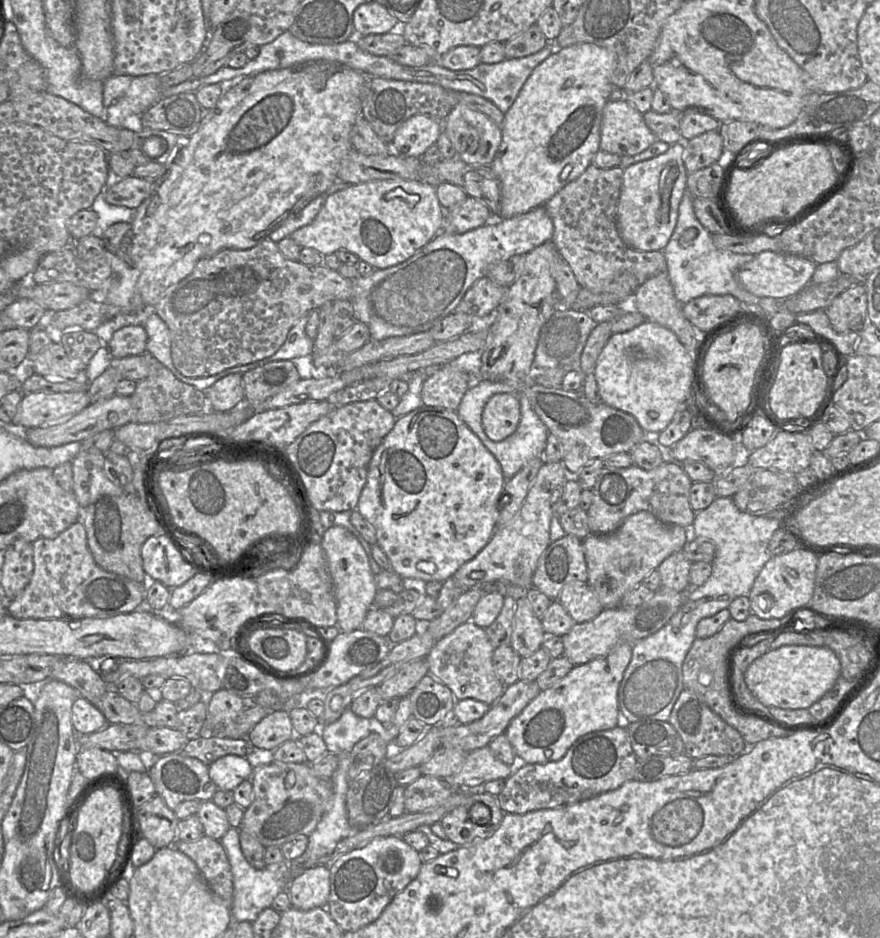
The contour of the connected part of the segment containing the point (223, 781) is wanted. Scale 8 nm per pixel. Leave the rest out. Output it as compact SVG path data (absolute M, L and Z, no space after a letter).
M225 755L209 765L209 776L219 790L233 792L239 784L251 778L253 769L245 757Z

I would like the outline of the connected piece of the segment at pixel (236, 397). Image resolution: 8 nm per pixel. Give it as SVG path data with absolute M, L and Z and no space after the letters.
M229 374L206 391L208 407L215 412L228 412L245 403L242 374Z

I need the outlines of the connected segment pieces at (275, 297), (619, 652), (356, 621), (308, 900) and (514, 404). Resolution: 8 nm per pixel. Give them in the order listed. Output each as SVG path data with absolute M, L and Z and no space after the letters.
M269 238L263 239L256 246L250 249L236 250L224 249L213 256L200 259L193 271L176 284L170 287L161 299L153 306L155 312L167 325L170 332L171 341L171 356L176 369L184 376L191 378L203 378L218 374L228 368L250 364L268 358L275 354L287 339L291 328L298 322L298 320L305 314L313 310L318 310L327 302L334 302L336 300L352 301L354 296L353 280L343 277L337 271L332 270L321 265L305 265L298 260L290 260L286 258L278 249L277 243Z
M623 643L604 656L574 666L569 673L551 687L541 690L521 713L512 719L505 734L517 754L518 764L547 763L560 760L578 738L588 733L612 729L617 725L627 727L629 723L622 719L619 710L618 690L631 660L633 645L632 643Z
M333 526L325 530L321 546L328 565L328 571L334 587L336 601L337 627L340 632L352 632L361 628L362 623L373 608L378 590L368 557L357 538L342 526Z
M317 866L295 876L286 890L291 907L299 910L310 910L325 907L330 895L330 871L327 866Z
M496 393L486 402L482 412L485 434L494 442L512 435L520 420L520 402L516 393Z

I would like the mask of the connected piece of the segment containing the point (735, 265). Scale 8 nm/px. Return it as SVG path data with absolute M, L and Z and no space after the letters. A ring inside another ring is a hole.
M688 191L684 193L679 205L676 227L669 243L663 249L667 262L666 274L672 284L676 299L684 305L693 299L705 295L729 294L741 301L744 307L755 307L769 315L777 311L788 311L782 310L782 302L785 299L758 297L742 287L738 281L738 270L744 264L753 260L755 255L736 254L717 249L713 244L713 234L704 228L695 216L693 209L694 198ZM689 228L697 229L698 234L690 246L683 248L679 244L679 238Z

